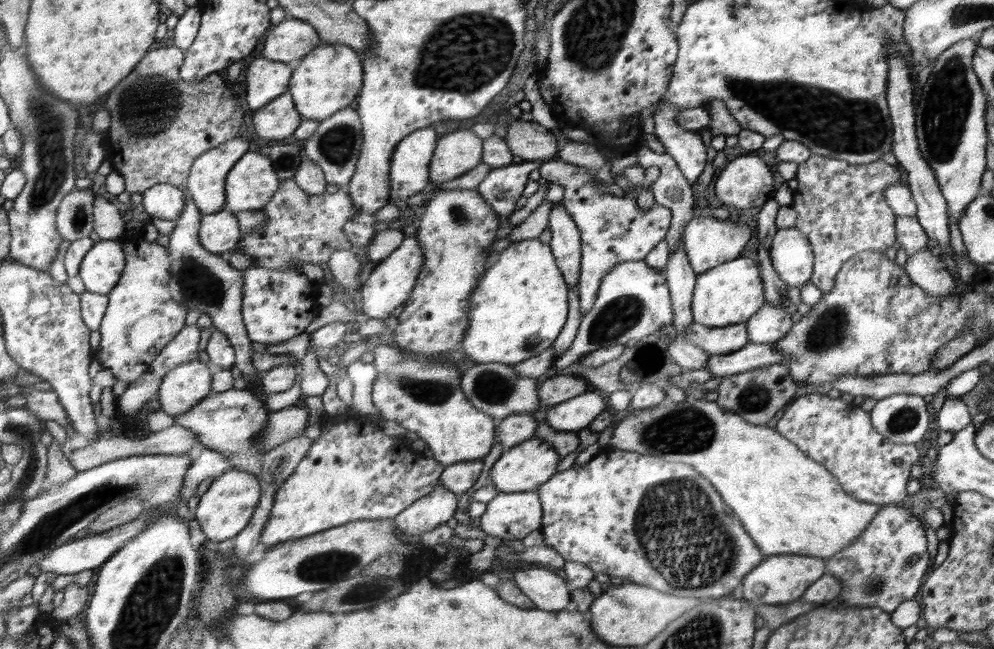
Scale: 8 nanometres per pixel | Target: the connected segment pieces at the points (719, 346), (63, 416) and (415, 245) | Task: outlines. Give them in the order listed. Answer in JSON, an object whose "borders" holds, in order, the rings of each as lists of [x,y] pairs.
{"borders":[[[[693,320],[682,332],[682,338],[711,355],[725,355],[740,350],[749,343],[747,324],[741,322],[725,327],[710,328]]],[[[33,388],[26,389],[24,393],[27,398],[27,406],[31,411],[38,414],[39,418],[44,421],[55,420],[62,423],[67,431],[67,436],[72,439],[75,430],[72,423],[68,421],[69,414],[62,404],[59,393],[55,390],[50,392]]],[[[405,237],[403,243],[388,258],[366,270],[362,291],[362,312],[370,318],[385,319],[392,310],[410,298],[424,260],[417,237]]]]}

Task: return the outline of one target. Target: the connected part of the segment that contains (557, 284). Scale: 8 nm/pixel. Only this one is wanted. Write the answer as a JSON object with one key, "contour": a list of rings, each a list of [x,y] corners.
{"contour":[[[539,240],[514,242],[510,248],[503,251],[499,261],[492,268],[488,268],[488,274],[484,274],[484,278],[480,280],[476,294],[472,294],[470,300],[472,308],[468,312],[468,332],[465,333],[463,344],[460,346],[461,356],[473,364],[502,363],[512,366],[538,356],[548,349],[564,328],[568,316],[566,302],[568,302],[566,279],[562,278],[548,242]]]}

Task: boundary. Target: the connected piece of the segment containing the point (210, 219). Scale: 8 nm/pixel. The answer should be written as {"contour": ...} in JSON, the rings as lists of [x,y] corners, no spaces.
{"contour":[[[226,208],[214,214],[203,215],[201,239],[203,245],[217,255],[229,255],[244,236],[238,213]]]}

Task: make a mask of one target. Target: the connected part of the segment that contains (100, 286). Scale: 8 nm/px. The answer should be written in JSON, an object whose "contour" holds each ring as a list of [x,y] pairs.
{"contour":[[[117,239],[98,240],[88,253],[81,268],[81,277],[88,292],[110,295],[127,269],[125,246]]]}

